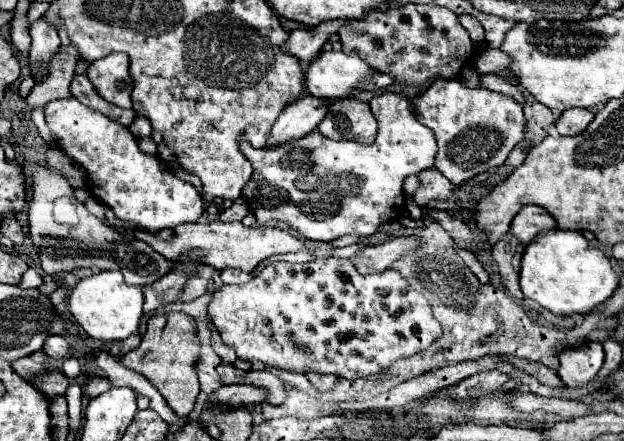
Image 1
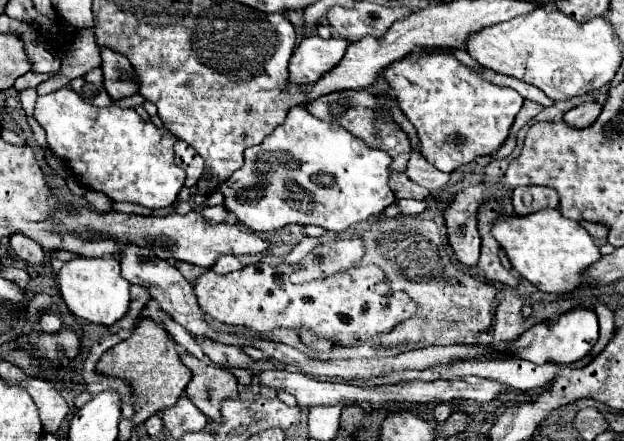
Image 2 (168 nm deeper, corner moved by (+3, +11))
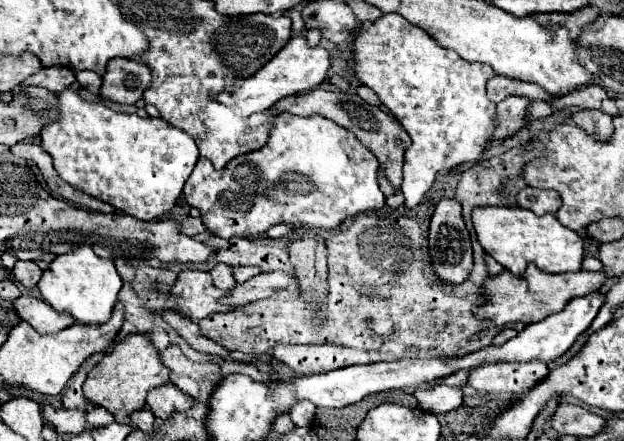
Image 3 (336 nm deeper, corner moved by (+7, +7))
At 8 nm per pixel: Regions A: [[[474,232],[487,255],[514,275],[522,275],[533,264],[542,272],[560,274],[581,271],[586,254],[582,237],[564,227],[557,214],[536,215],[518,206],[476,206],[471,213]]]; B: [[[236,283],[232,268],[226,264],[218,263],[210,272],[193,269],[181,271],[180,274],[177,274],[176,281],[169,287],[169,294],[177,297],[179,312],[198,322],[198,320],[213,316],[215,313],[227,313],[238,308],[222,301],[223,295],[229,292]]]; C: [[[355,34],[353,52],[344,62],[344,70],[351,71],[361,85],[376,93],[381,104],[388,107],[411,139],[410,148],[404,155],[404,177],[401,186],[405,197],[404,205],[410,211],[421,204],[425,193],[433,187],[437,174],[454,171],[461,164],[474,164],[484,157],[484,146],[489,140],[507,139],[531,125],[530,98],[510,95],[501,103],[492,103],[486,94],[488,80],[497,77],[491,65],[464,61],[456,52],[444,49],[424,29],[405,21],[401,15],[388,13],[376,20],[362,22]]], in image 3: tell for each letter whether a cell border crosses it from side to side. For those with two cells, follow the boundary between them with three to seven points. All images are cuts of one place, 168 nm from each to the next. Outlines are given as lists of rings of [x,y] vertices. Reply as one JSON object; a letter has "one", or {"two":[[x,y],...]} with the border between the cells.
{"A":"one","B":{"two":[[209,272],[211,281],[218,288],[226,292]]},"C":{"two":[[496,104],[493,122],[491,139]]}}

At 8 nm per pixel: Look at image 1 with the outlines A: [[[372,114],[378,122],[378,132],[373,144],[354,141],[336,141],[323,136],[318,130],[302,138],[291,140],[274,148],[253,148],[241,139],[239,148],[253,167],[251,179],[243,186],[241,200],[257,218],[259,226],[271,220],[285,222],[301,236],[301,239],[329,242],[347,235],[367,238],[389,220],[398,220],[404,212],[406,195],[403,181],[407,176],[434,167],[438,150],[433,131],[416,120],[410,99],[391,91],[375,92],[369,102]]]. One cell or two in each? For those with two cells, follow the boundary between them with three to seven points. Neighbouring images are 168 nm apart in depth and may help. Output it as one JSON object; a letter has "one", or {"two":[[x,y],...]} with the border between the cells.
{"A":"one"}

